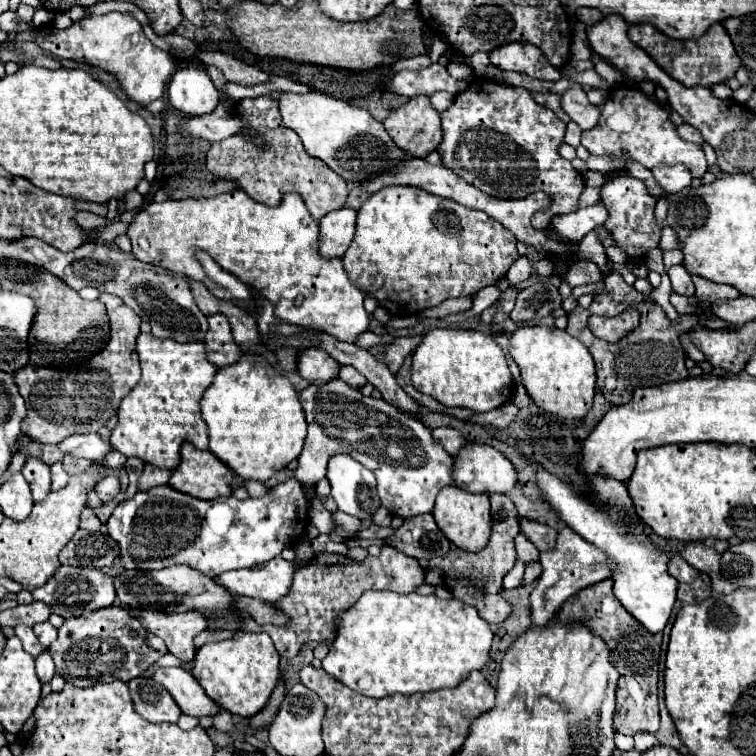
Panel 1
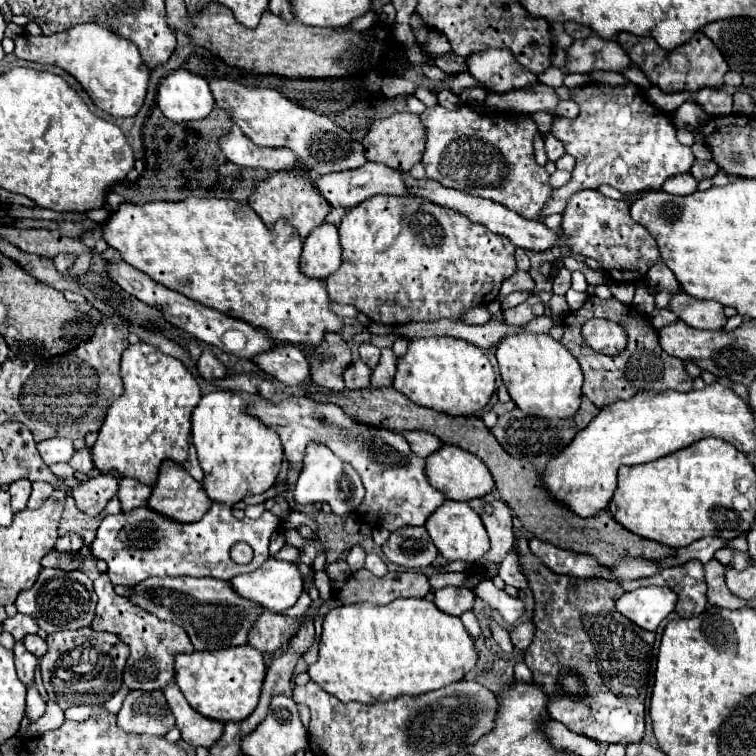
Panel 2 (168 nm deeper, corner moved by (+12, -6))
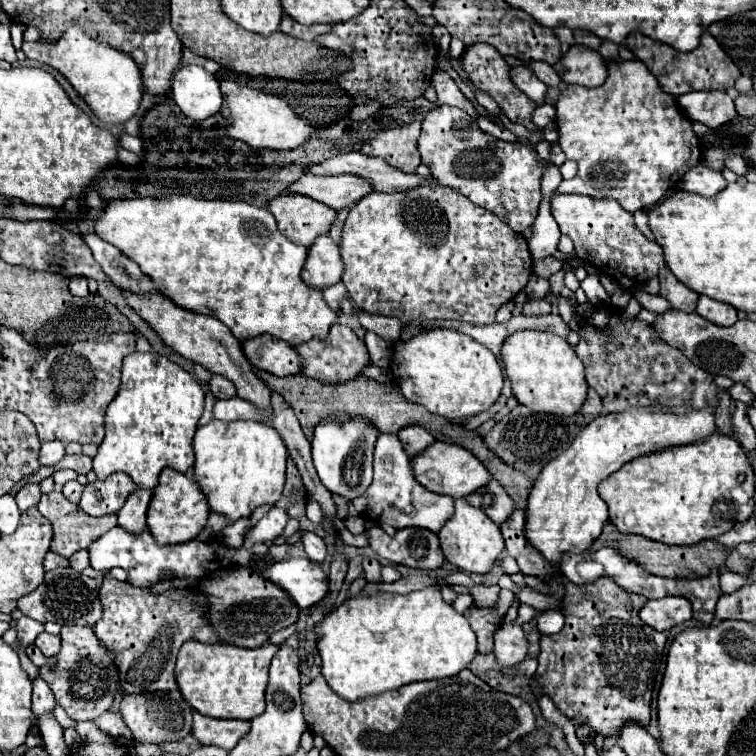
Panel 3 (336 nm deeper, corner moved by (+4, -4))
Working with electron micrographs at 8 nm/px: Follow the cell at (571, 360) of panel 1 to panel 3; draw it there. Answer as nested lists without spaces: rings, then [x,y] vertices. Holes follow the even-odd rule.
[[[522,330],[508,336],[502,346],[502,362],[514,398],[532,410],[572,416],[586,400],[588,384],[584,378],[584,364],[572,346],[556,334]]]

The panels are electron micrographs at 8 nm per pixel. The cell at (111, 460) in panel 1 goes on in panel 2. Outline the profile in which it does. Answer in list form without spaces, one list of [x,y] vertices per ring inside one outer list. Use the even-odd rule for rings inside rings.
[[[88,448],[78,450],[78,452],[70,458],[68,464],[70,464],[74,470],[84,472],[84,474],[88,474],[90,470],[94,470],[94,462],[92,462],[92,456],[90,456],[90,450],[88,450]]]

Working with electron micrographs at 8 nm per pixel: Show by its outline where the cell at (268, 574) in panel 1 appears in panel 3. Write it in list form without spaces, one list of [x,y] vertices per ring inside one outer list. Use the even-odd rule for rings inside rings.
[[[290,558],[276,562],[270,568],[262,570],[262,574],[270,582],[284,588],[300,608],[320,604],[330,590],[328,574],[318,562],[312,562],[308,558]]]

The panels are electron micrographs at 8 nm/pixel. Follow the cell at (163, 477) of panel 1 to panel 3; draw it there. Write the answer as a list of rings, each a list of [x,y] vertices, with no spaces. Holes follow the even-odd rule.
[[[136,488],[136,492],[130,494],[126,504],[118,512],[118,526],[132,530],[132,534],[140,534],[140,530],[146,530],[146,510],[150,498],[152,490]]]

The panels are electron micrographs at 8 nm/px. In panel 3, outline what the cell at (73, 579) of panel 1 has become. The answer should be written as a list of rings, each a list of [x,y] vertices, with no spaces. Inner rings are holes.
[[[56,568],[46,572],[44,582],[28,596],[18,600],[18,610],[24,616],[30,616],[42,624],[58,622],[58,624],[80,624],[80,626],[94,626],[102,616],[102,606],[98,598],[98,586],[92,578],[74,572],[72,568]]]

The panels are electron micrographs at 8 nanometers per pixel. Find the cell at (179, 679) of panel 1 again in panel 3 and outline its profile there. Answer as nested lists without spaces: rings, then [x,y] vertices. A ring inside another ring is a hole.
[[[194,712],[192,734],[204,746],[212,744],[224,750],[232,750],[248,730],[250,730],[250,722],[218,720],[218,718],[210,718],[210,716],[202,716],[200,712]]]

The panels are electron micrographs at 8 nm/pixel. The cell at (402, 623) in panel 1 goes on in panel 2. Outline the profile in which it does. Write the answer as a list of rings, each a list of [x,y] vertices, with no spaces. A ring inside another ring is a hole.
[[[398,598],[390,604],[384,604],[384,606],[376,606],[376,604],[370,604],[370,602],[358,602],[358,604],[346,604],[346,606],[338,606],[338,608],[332,608],[324,620],[322,620],[322,638],[320,638],[320,656],[318,656],[318,662],[308,666],[308,674],[310,678],[320,686],[324,688],[328,694],[336,696],[338,700],[342,702],[364,702],[364,704],[372,704],[372,702],[386,702],[386,700],[394,700],[398,696],[404,696],[404,694],[414,694],[414,696],[420,696],[424,692],[430,692],[430,690],[438,690],[442,686],[448,686],[452,682],[458,682],[462,680],[474,666],[476,666],[476,648],[474,648],[474,640],[472,636],[466,632],[462,620],[458,616],[450,616],[442,610],[438,610],[434,606],[434,602],[430,600],[424,600],[424,598]]]

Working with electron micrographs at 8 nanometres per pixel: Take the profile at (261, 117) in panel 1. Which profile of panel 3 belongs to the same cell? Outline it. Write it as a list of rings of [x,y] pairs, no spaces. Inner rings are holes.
[[[282,194],[270,202],[268,210],[274,214],[278,230],[284,236],[306,248],[310,248],[318,236],[328,234],[336,218],[332,208],[300,194]]]

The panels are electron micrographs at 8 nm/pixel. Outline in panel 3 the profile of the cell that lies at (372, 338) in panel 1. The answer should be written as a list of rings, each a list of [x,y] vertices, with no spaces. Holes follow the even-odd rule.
[[[334,324],[330,328],[330,336],[326,340],[314,338],[310,342],[296,346],[296,352],[302,358],[302,374],[316,378],[324,384],[346,382],[350,378],[356,378],[362,372],[364,364],[368,362],[368,350],[366,350],[364,342],[358,340],[358,336],[348,326],[340,326],[340,324]]]

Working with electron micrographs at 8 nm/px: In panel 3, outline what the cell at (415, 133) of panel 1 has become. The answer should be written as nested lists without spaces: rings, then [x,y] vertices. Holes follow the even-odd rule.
[[[420,122],[396,126],[390,130],[382,130],[376,138],[364,142],[360,152],[384,158],[384,162],[388,162],[392,168],[414,172],[420,166],[420,154],[416,148],[418,136]]]

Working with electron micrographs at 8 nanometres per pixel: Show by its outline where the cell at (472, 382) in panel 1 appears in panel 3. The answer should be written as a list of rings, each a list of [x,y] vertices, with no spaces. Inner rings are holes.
[[[450,328],[422,330],[408,342],[396,342],[390,370],[410,402],[448,420],[490,410],[502,392],[504,378],[496,356],[484,344]]]

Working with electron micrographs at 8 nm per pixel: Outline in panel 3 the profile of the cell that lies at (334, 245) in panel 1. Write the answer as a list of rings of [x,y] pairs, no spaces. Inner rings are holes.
[[[318,236],[308,250],[306,264],[302,268],[302,280],[312,288],[326,288],[340,282],[344,264],[340,258],[340,248],[330,240],[330,236]]]

